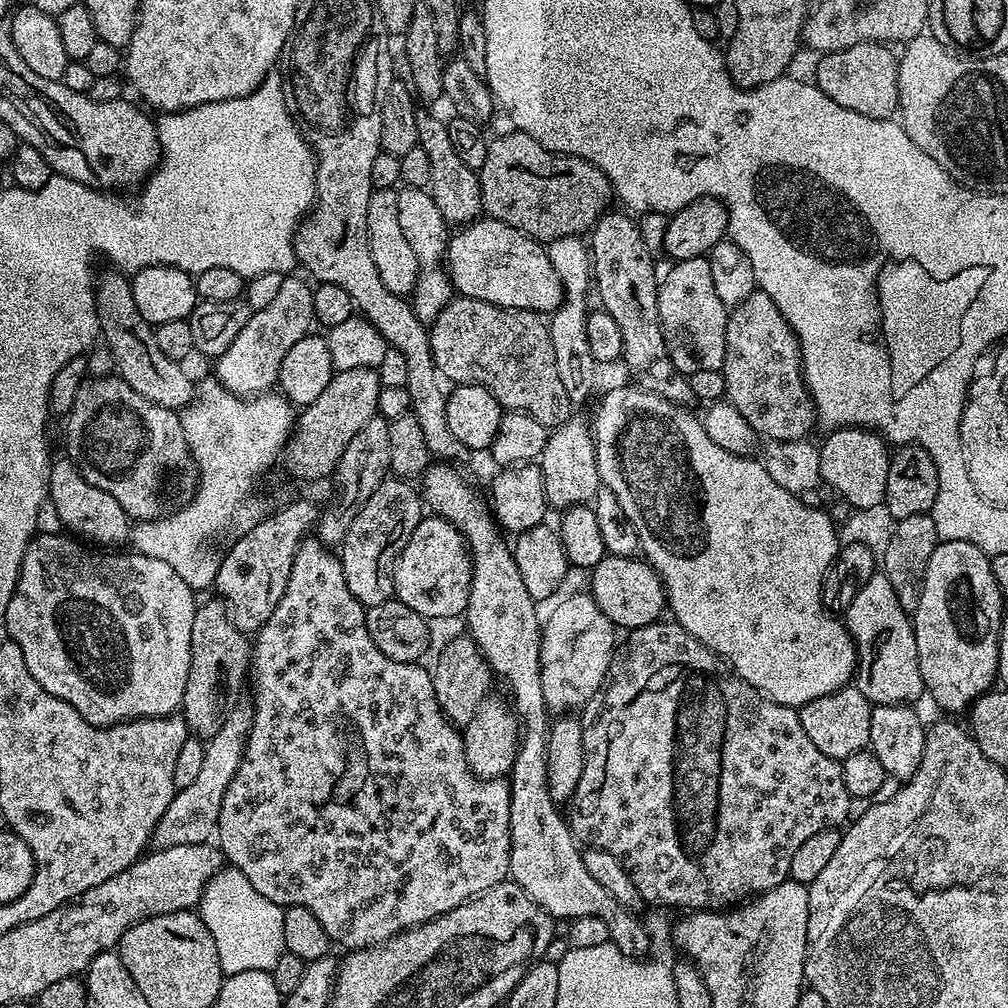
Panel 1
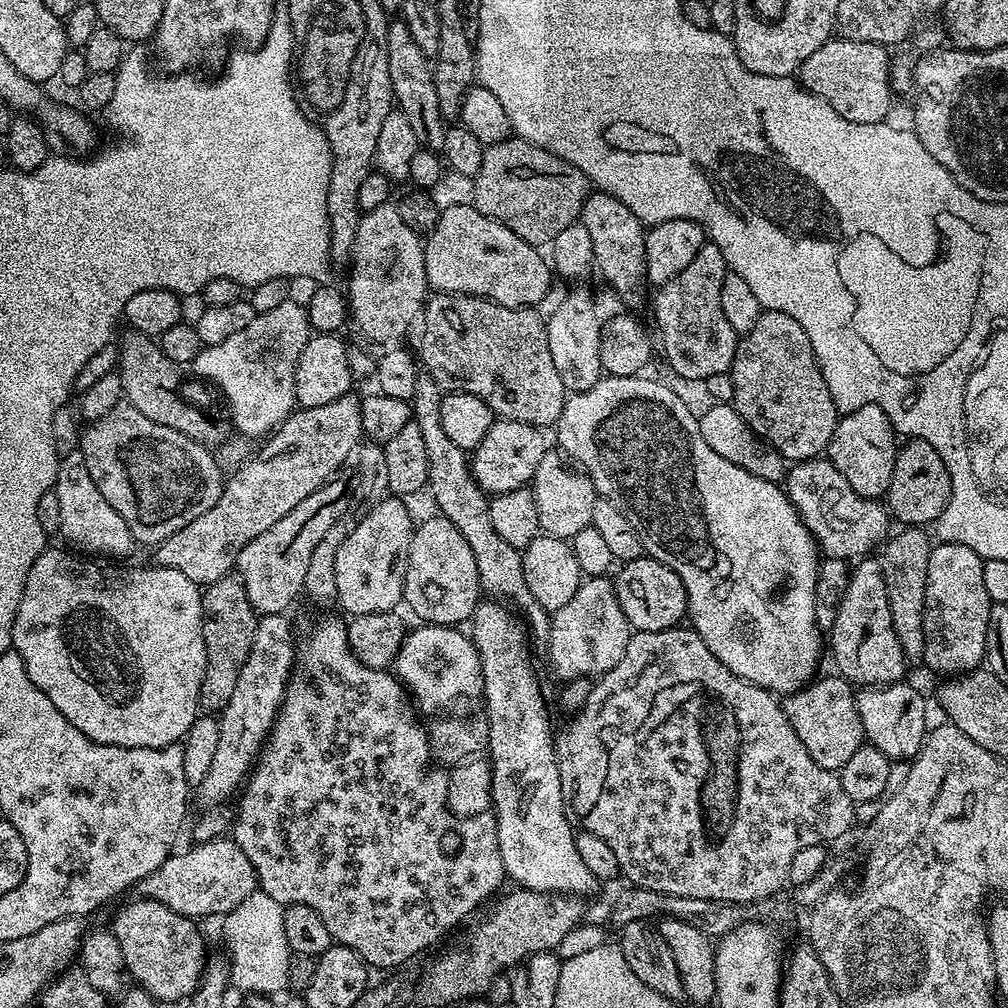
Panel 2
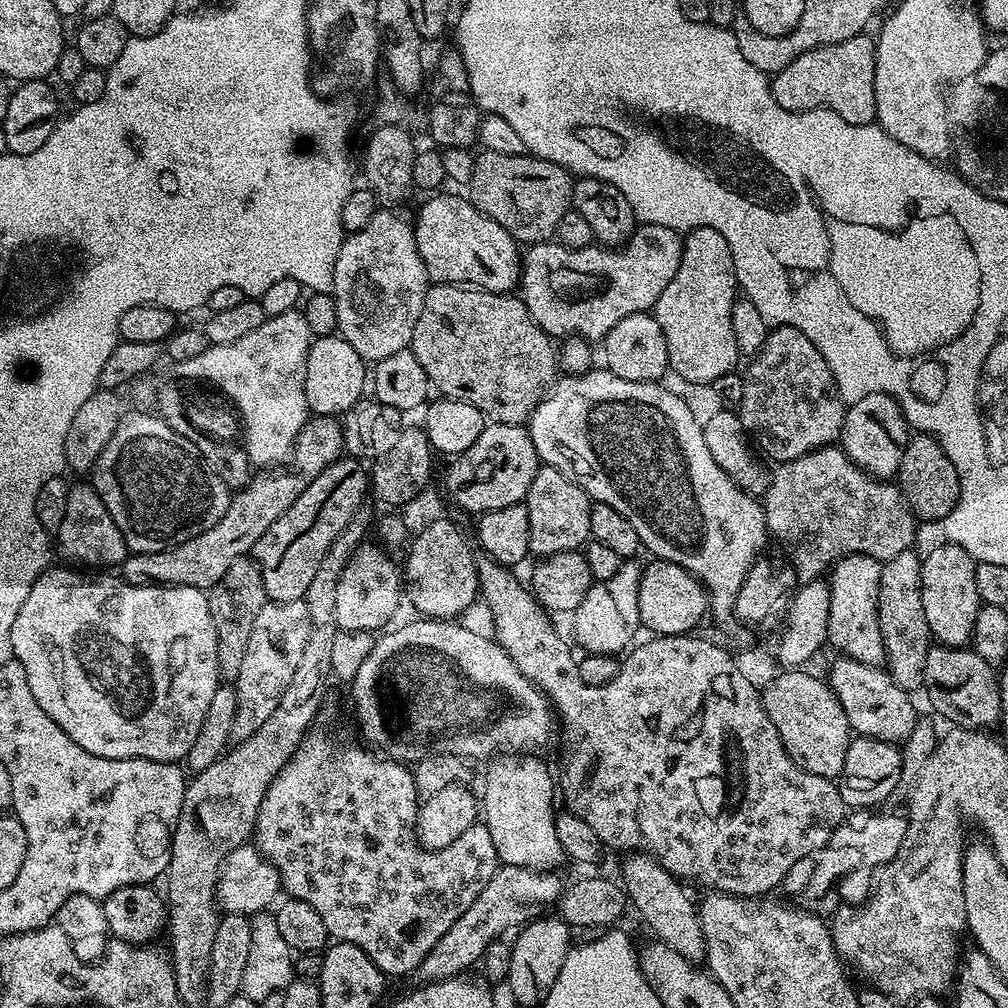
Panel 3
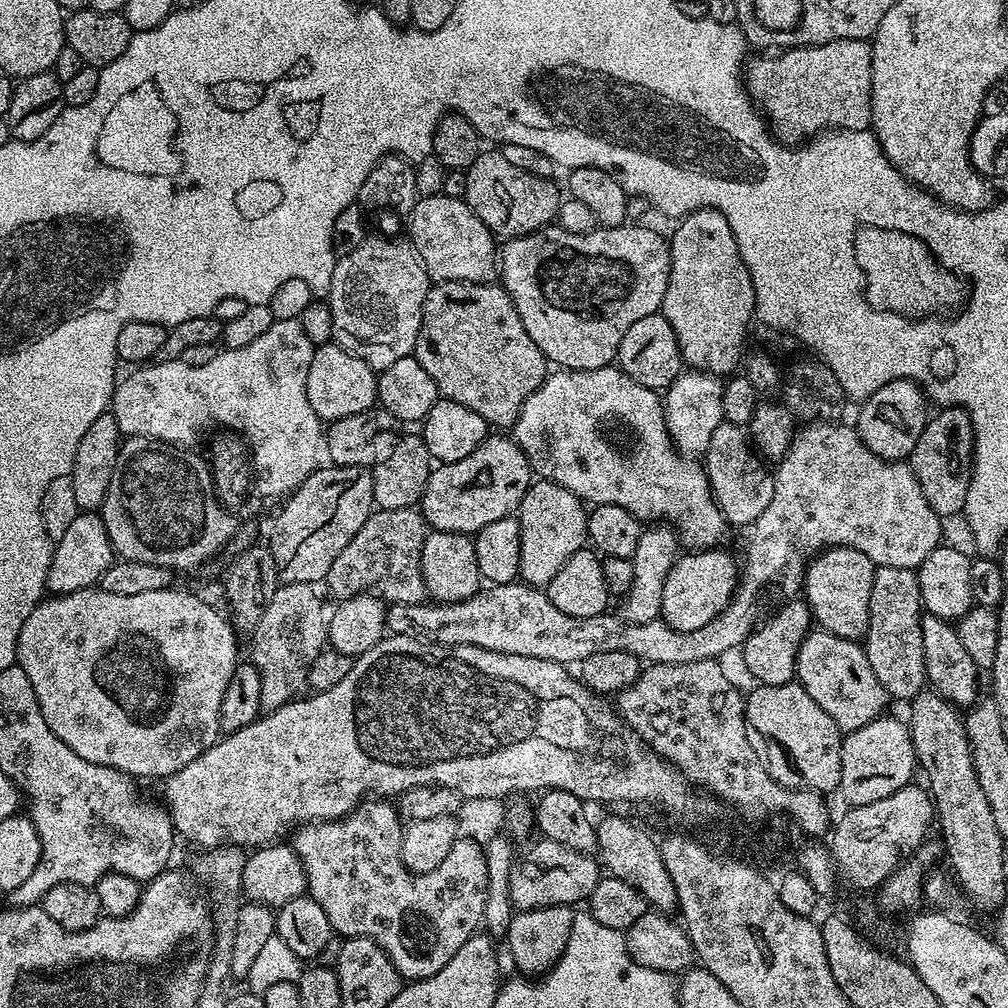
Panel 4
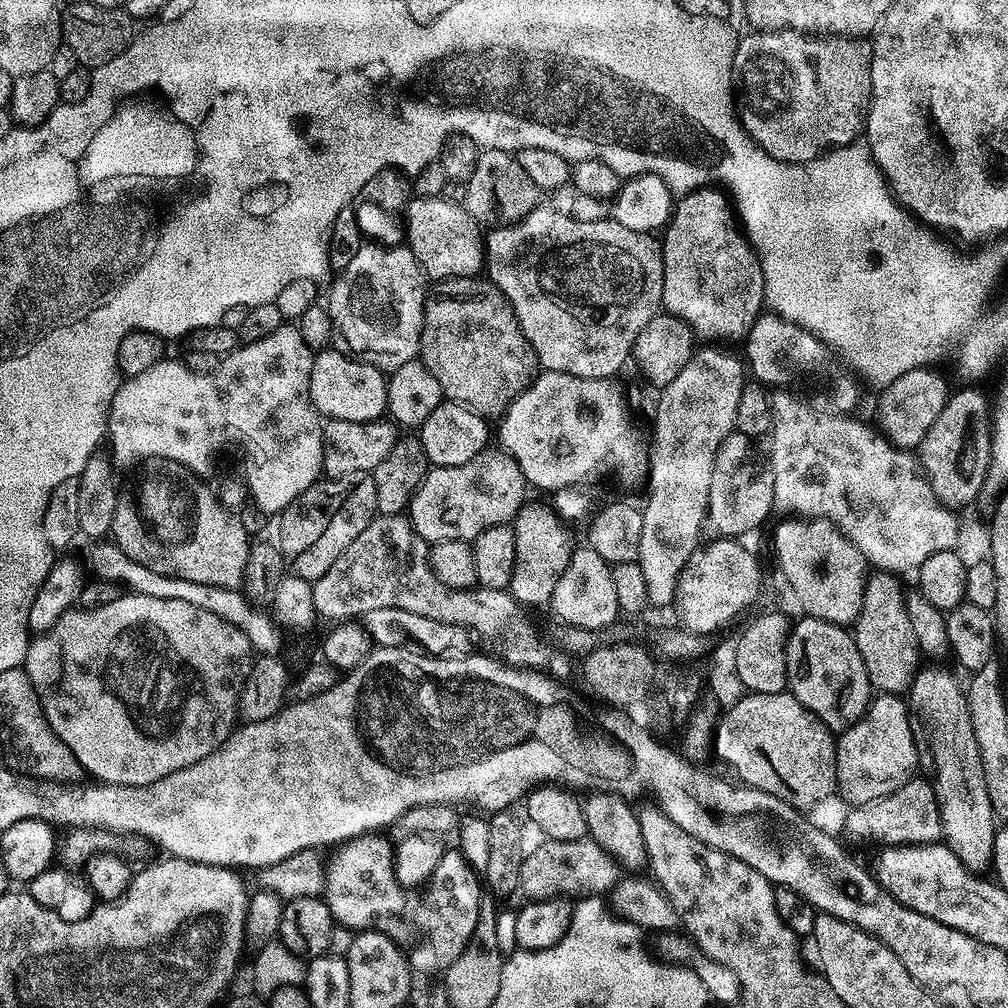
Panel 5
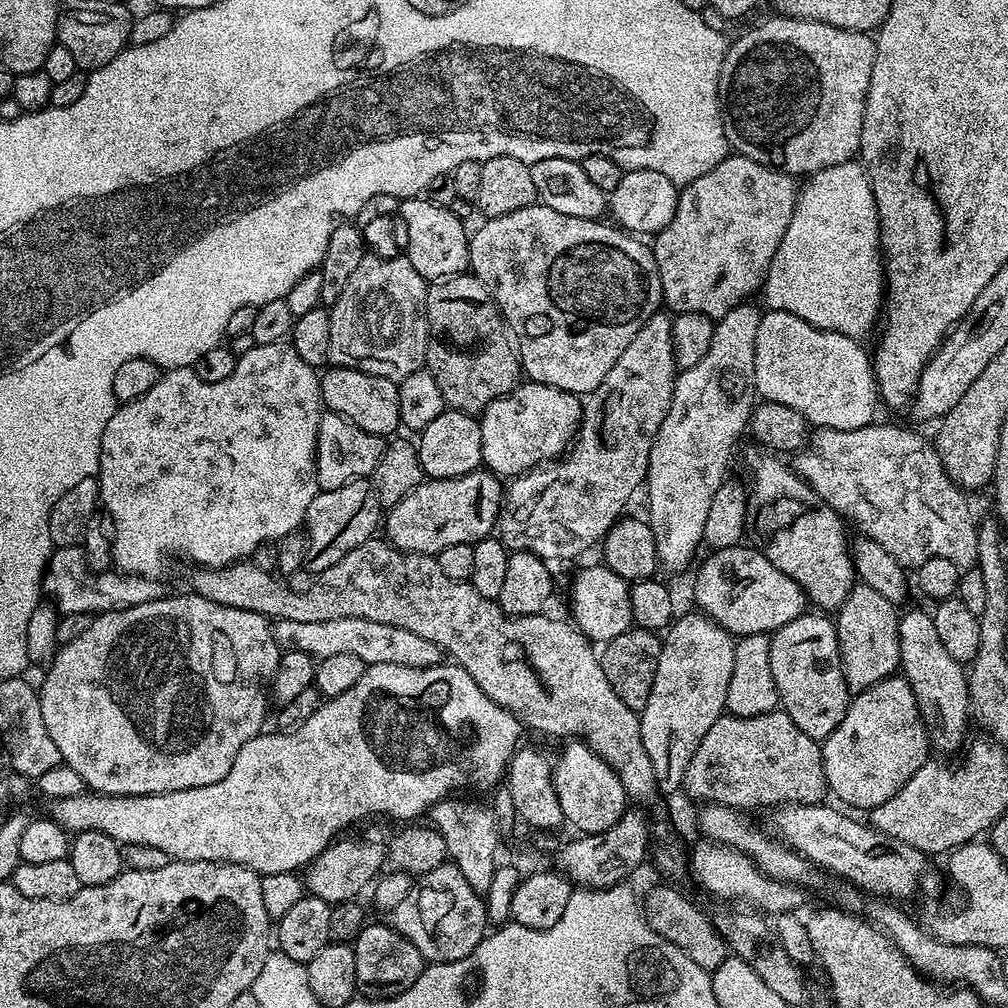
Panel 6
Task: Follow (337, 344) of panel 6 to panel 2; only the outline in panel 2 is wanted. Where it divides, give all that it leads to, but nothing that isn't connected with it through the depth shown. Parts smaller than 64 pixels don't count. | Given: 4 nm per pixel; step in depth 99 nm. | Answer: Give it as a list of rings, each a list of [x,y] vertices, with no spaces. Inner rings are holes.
[[[395,203],[383,204],[361,215],[351,260],[346,287],[351,323],[356,323],[361,334],[379,346],[399,341],[396,339],[417,323],[430,292],[421,233],[402,222]]]

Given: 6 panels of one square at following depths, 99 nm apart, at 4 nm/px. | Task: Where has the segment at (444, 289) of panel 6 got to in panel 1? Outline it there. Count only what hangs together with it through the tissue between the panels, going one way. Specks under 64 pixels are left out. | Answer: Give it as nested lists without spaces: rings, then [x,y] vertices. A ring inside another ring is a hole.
[[[457,295],[430,323],[428,341],[436,363],[436,371],[445,381],[452,380],[453,385],[482,386],[490,390],[490,394],[494,394],[501,409],[530,414],[530,418],[538,418],[538,422],[542,422],[549,430],[558,428],[572,419],[574,409],[572,400],[568,397],[570,388],[569,385],[562,383],[558,374],[554,342],[551,341],[549,325],[541,313],[503,308],[469,296]]]

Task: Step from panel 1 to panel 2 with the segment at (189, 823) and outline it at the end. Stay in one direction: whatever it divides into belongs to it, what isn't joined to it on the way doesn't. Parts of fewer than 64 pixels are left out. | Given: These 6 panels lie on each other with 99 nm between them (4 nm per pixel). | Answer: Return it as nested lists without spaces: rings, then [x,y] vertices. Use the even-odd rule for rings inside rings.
[[[287,615],[260,616],[256,621],[254,642],[250,646],[250,654],[242,666],[242,674],[238,674],[238,682],[234,682],[234,694],[230,694],[230,702],[219,713],[220,729],[218,730],[218,750],[214,754],[214,762],[202,778],[198,786],[200,800],[204,806],[223,805],[232,794],[237,793],[245,778],[251,773],[263,747],[272,731],[272,724],[276,714],[280,711],[280,704],[284,700],[284,691],[288,688],[288,678],[294,666],[294,640],[292,644],[292,624]]]

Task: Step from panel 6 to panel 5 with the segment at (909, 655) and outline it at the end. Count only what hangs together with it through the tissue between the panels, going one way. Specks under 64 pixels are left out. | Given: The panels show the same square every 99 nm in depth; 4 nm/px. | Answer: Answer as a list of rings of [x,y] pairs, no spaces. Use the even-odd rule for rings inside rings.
[[[924,666],[912,680],[906,703],[919,771],[932,781],[938,798],[944,823],[943,843],[954,850],[972,872],[983,873],[983,868],[987,869],[992,862],[998,824],[994,819],[986,774],[982,770],[978,738],[974,738],[974,722],[970,722],[968,693],[956,681],[954,673]]]

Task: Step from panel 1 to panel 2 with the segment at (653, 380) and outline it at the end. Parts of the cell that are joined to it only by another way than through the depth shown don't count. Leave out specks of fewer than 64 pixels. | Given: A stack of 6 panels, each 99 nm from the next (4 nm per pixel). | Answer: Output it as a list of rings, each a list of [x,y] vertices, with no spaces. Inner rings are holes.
[[[599,190],[589,191],[580,211],[579,222],[586,226],[593,246],[593,265],[608,279],[608,284],[620,295],[620,300],[636,308],[644,300],[646,289],[646,246],[644,245],[645,225],[618,198]]]

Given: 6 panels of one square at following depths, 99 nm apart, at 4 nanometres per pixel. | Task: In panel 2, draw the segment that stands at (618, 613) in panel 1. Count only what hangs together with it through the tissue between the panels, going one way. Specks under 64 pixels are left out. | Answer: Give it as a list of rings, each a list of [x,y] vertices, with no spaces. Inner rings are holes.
[[[645,554],[636,560],[623,561],[619,568],[614,576],[618,606],[622,606],[622,614],[626,614],[629,624],[635,631],[657,632],[675,628],[687,617],[686,586],[682,586],[682,578],[678,578],[678,574],[670,570],[670,566]]]

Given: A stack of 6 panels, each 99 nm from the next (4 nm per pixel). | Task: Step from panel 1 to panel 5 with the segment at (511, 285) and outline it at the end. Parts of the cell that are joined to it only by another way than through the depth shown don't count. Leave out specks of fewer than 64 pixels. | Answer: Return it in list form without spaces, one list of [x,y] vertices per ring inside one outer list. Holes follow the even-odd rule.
[[[416,196],[406,207],[406,246],[418,258],[429,281],[451,280],[453,276],[480,276],[485,267],[481,225],[465,210],[442,196]]]

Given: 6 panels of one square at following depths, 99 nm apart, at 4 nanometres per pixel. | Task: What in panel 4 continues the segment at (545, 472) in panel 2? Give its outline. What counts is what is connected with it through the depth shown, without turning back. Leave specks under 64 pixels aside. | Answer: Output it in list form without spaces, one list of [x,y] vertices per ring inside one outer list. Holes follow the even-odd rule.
[[[537,479],[526,490],[518,509],[522,530],[522,558],[519,579],[534,588],[547,589],[548,583],[566,566],[568,559],[585,547],[588,540],[588,512],[580,497],[553,480]]]

